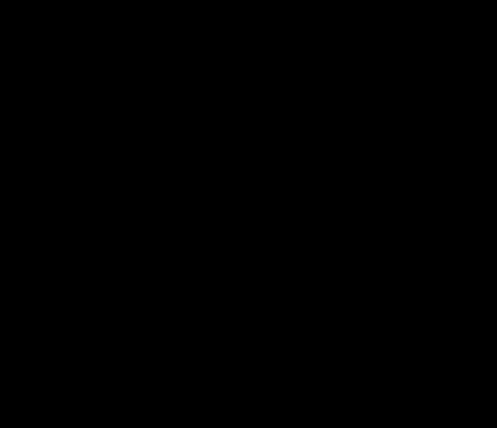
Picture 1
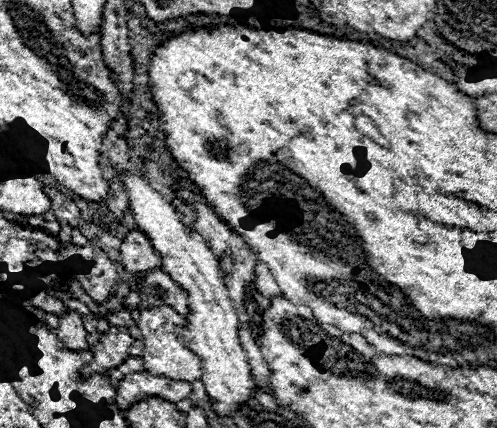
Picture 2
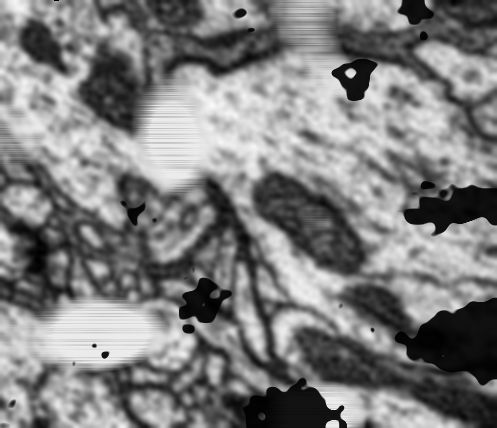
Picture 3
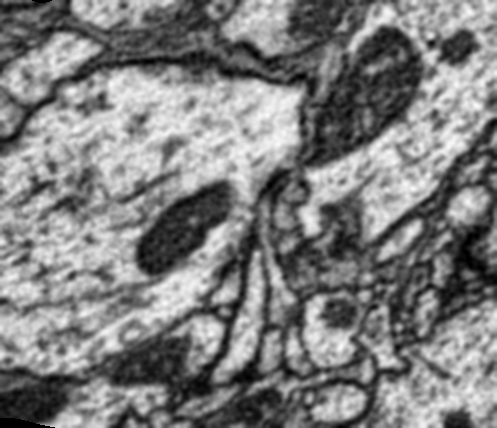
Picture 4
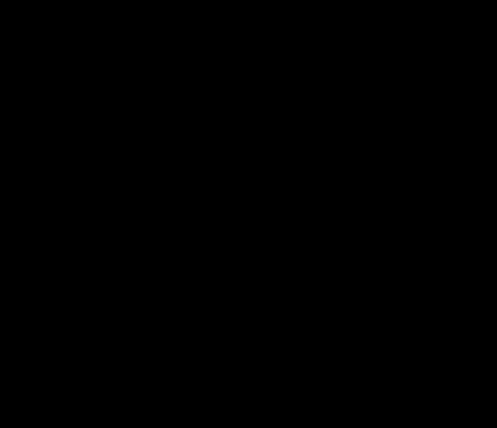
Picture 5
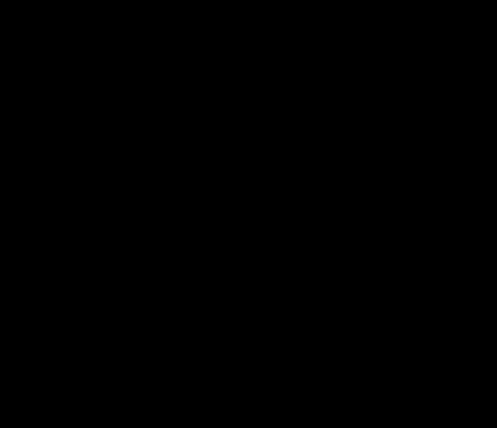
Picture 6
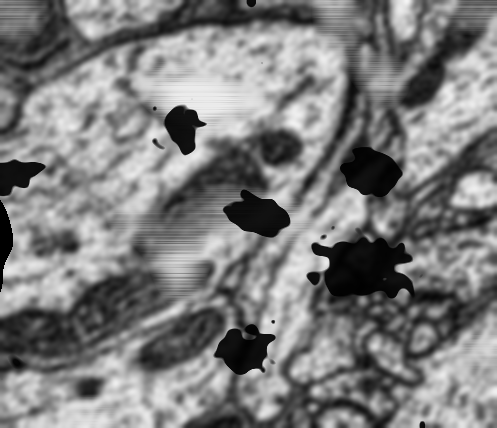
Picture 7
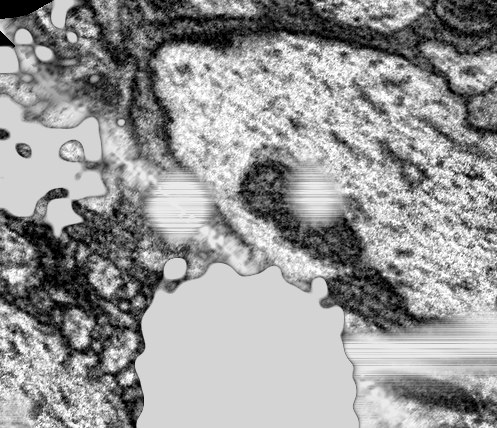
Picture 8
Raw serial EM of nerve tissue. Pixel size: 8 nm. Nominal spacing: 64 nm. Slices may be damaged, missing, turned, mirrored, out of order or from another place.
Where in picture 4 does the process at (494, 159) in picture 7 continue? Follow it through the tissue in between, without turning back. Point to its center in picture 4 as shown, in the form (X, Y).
(472, 173)

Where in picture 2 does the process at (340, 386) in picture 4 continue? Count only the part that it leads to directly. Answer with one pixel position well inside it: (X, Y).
(156, 422)

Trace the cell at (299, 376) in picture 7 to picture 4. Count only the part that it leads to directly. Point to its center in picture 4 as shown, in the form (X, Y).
(329, 322)

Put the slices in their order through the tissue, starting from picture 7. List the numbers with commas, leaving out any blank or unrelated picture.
7, 2, 8, 3, 4

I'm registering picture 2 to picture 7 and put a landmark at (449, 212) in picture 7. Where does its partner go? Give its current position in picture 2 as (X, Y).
(47, 212)

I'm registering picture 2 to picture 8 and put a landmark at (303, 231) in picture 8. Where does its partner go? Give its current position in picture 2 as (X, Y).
(308, 236)

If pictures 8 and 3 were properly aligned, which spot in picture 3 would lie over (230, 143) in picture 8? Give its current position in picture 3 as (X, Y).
(235, 148)

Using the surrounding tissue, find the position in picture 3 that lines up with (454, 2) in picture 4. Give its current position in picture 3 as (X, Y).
(42, 2)

